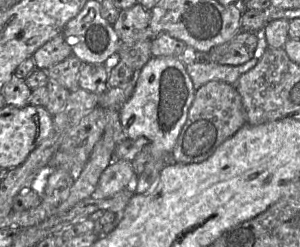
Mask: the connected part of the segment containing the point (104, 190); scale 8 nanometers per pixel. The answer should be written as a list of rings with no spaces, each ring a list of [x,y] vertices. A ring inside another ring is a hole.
[[[114,159],[101,173],[91,197],[104,199],[114,196],[127,187],[134,174],[130,161]]]

